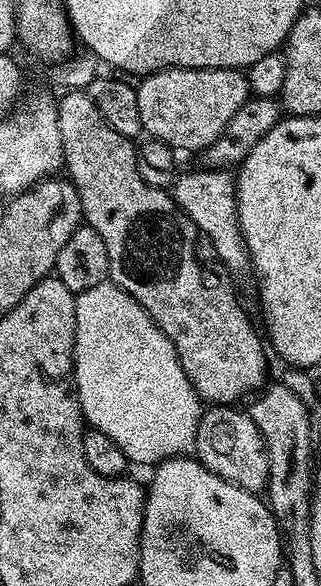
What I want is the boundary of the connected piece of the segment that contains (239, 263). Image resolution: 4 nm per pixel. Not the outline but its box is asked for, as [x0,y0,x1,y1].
[170,168,248,272]

